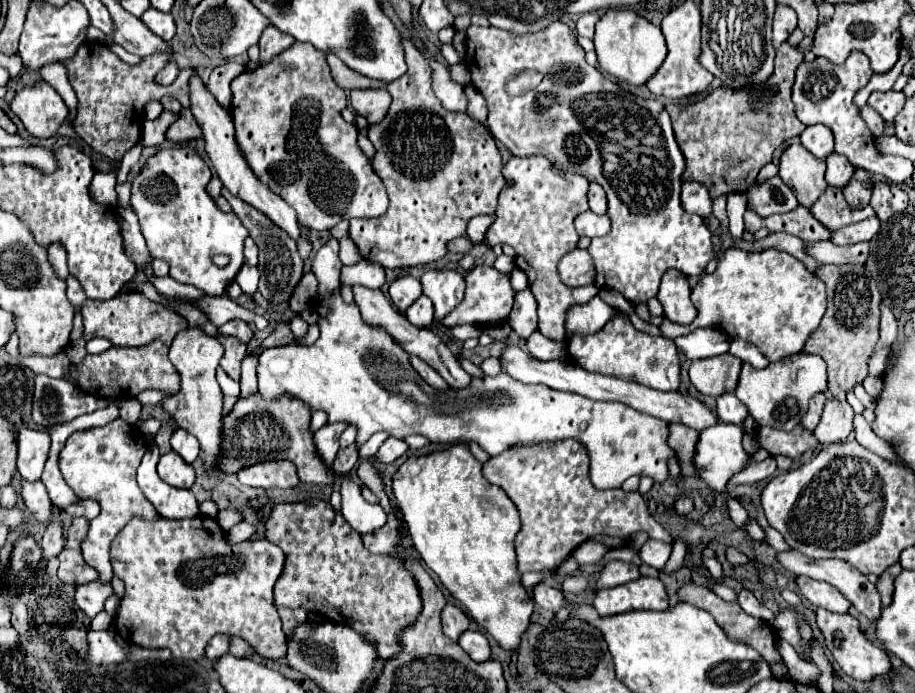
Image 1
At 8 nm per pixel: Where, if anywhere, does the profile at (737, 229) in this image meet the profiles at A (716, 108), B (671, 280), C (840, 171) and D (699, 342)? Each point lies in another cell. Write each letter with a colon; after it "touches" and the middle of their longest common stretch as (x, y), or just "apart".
A: touches (736, 192)
B: apart
C: apart
D: apart

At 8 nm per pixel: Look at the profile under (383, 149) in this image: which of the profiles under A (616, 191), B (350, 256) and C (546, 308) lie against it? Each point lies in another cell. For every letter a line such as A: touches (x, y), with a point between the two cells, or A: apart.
A: touches (490, 132)
B: touches (356, 246)
C: touches (501, 188)

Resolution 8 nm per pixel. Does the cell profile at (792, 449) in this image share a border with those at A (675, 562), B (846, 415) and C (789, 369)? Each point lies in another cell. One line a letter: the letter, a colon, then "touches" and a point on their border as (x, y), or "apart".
A: apart
B: touches (815, 439)
C: touches (780, 429)

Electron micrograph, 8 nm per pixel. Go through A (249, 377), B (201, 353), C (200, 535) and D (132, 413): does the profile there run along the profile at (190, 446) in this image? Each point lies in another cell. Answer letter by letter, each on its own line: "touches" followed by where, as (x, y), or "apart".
A: apart
B: touches (193, 435)
C: apart
D: apart

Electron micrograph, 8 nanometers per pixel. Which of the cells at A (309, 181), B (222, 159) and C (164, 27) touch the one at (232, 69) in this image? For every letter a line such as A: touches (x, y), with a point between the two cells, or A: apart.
A: touches (230, 87)
B: touches (215, 97)
C: apart

